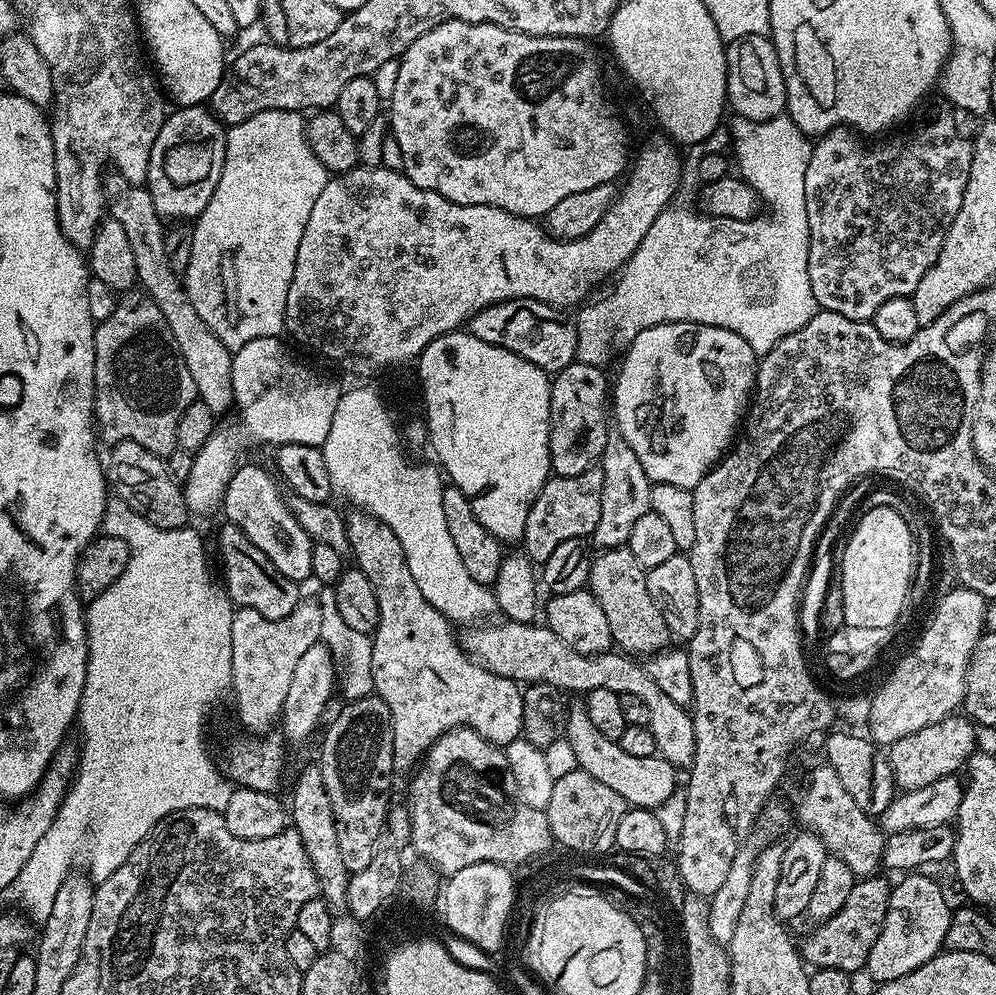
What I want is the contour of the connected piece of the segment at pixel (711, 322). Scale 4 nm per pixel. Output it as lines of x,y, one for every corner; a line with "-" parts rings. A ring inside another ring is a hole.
786,114
778,115
769,120
751,120
745,116
738,115
733,115
731,119
732,144
736,147
737,158
740,159
739,175
759,194
761,201
766,205
766,212
768,208
768,216
761,215
755,220
735,220
734,218
705,216
703,212
695,207
692,207
693,209
687,208
686,205
680,204
681,202
673,203
671,206
664,208
662,214
658,214
654,226
650,226
650,231
647,232
646,238
642,238
642,246
638,246
638,250
634,250
634,254
619,273
618,279
620,281
617,282
616,289
609,296
602,297
597,304
592,304
593,302
585,303
575,313
577,316
574,316
574,323
576,325
576,333
578,334
576,360
579,363
589,364
595,368
607,365
607,360
612,356
612,344
627,346
632,343
632,339
635,336
642,334
642,330
653,328
659,324
673,324
674,322
705,324
706,326
718,326
722,330
730,330
734,334
738,334
738,338
743,338
746,341
746,346
750,346
750,350
754,350
757,357
761,357
770,350
774,350
774,346
778,346
778,342
782,342
782,338
802,330
802,326
806,326
806,322
810,322
810,318
814,318
818,305
814,298
814,290
810,286
810,274
808,273
808,239
810,238
810,230
808,229
808,219
806,218
806,166
811,165
810,158
812,157
813,141
805,136
802,130
798,130
798,126

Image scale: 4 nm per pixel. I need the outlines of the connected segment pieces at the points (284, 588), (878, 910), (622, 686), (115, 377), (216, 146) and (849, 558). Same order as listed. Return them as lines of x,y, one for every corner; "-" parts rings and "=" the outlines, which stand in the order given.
227,522
221,523
220,533
216,536
216,548
220,551
220,560
224,563
224,580
222,588
229,600
236,608
249,608
258,610
266,620
281,620
294,610
294,606
300,603
302,593
301,585
295,580
286,578
286,574
280,574
274,568
274,562
242,534
238,526
=
877,874
857,879
854,890
850,890
850,898
846,898
846,906
838,910
836,916
817,923
816,928
802,944
802,956
813,969
833,968
849,974
863,969
870,958
870,949
878,942
878,934
882,934
882,922
886,922
886,910
890,906
890,894
893,885
=
507,618
501,624
480,622
468,626
462,632
462,647
471,659
489,668
494,674
505,676
517,682
529,684
549,684
565,693
586,694
590,690
614,690
620,694
635,694
646,702
650,710
648,729
654,734
656,751
666,762
678,770
684,770
692,763
694,750
694,726
688,708
678,706
660,689
658,682
650,678
647,667
639,659
619,650
609,650
602,654
587,656
570,650
558,634
554,634
543,623
519,624
=
129,290
117,299
114,314
110,318
96,324
94,338
94,386
96,402
94,405
94,424
98,436
105,445
117,444
120,440
138,442
146,450
156,456
167,458
178,448
178,418
186,410
186,406
198,399
194,378
190,378
190,370
186,370
186,362
182,362
182,354
174,342
174,334
170,334
170,326
166,326
166,318
162,318
162,310
143,290
=
204,104
172,111
165,115
162,130
154,138
146,187
161,218
168,222
192,222
206,210
206,202
210,202
210,194
214,194
214,186
222,178
226,128
211,107
=
884,504
869,512
861,511
843,545
842,555
838,560
838,573
841,576
845,602
845,625
850,629
891,629
894,625
892,623
903,614
904,603
909,603
909,588
914,577
914,541
904,515
901,509
887,508

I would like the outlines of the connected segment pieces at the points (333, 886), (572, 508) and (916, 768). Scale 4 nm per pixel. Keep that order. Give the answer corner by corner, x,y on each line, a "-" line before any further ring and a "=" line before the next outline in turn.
312,762
297,774
296,781
292,784
290,820
296,833
302,838
302,846
306,846
310,864
314,866
314,874
318,878
320,887
319,895
327,902
329,908
343,909
350,873
342,862
342,849
338,847
334,806
330,806
330,794
326,794
326,781
322,778
319,763
=
593,466
582,470
582,474
553,475
544,483
534,506
530,506
522,541
533,564
543,566
550,554
554,554
554,549
562,542
570,542
570,538
584,540
591,537
593,530
598,526
598,514
602,514
603,478
599,466
=
953,714
942,722
934,722
934,726
922,726
922,730
906,734
906,738
898,738
886,752
897,789
901,793
922,790
922,786
930,786
930,782
938,782
938,778
957,775
977,751
976,732
977,725
967,715

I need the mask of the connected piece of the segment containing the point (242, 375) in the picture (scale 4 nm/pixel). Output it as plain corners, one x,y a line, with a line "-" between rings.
280,336
254,338
232,352
232,398
235,407
240,407
240,424
245,434
260,444
302,442
320,448
330,434
342,388
300,364
282,341

